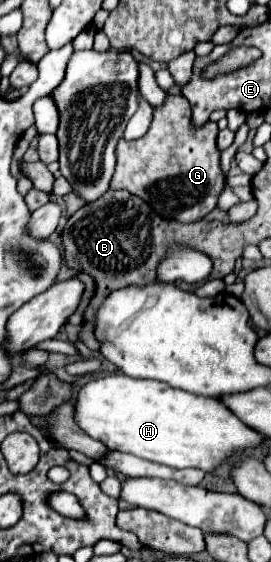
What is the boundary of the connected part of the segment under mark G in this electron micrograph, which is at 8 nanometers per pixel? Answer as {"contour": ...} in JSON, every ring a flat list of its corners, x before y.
{"contour":[[168,94,166,102,160,108,154,108,152,126,142,138,118,142,118,162,110,180,110,190,128,190,146,200,158,216,178,220,180,224,202,220,216,208,218,196,224,190,224,172,220,168,216,136,216,122,206,122,202,128,194,128,186,98]]}

